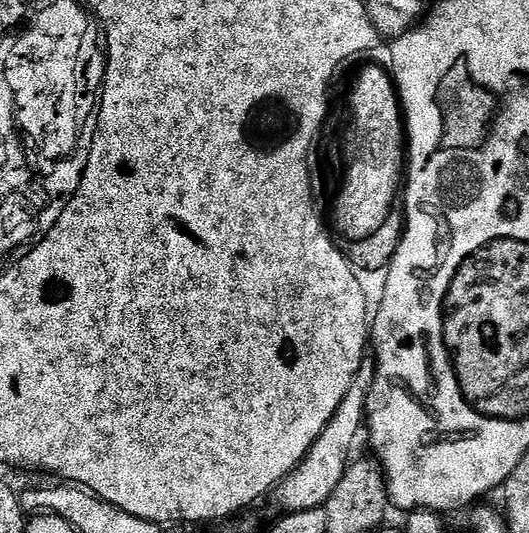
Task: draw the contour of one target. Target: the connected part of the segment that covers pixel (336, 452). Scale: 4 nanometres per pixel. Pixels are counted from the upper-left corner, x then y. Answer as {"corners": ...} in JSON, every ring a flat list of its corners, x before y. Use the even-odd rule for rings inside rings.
{"corners":[[366,359,358,367,354,375,354,383,350,391,346,391,346,399,338,407,338,411,330,419,328,426,318,435,318,439,310,447,310,451,300,460,300,464,280,482,275,490,274,498,281,505,284,513,297,513,321,508,338,487,338,479,342,479,345,469,350,464,348,452,356,441,356,436,361,436,366,425,366,410,368,407,368,388,376,378,375,360]]}

